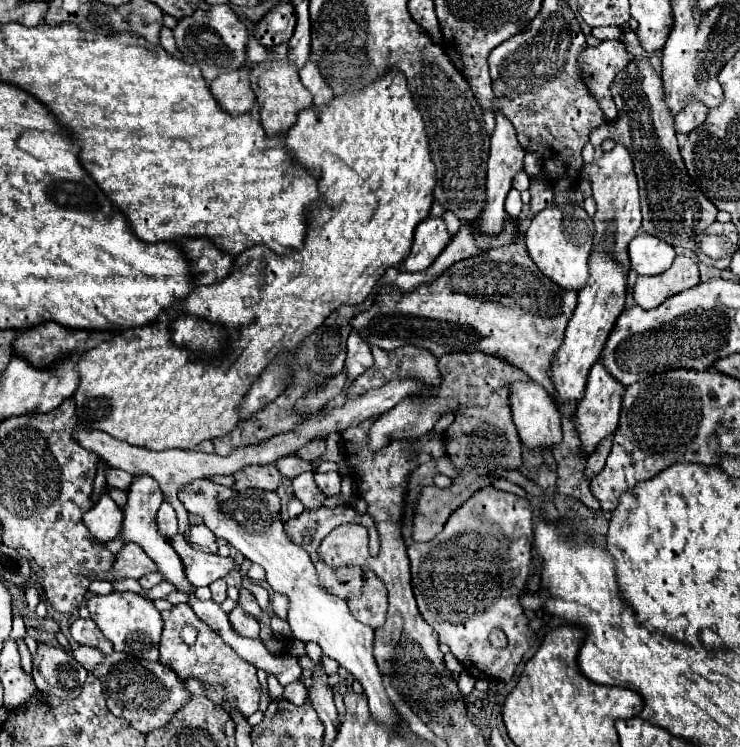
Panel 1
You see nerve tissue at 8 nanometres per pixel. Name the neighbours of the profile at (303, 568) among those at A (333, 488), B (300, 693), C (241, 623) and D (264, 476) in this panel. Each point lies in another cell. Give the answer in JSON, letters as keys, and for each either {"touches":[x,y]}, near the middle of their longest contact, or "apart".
{"A":"apart","B":"apart","C":"apart","D":{"touches":[253,487]}}

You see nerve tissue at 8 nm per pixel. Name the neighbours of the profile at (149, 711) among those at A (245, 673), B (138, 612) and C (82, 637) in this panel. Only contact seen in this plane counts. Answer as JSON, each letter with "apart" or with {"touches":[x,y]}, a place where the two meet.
{"A":{"touches":[172,670]},"B":{"touches":[136,657]},"C":{"touches":[97,648]}}

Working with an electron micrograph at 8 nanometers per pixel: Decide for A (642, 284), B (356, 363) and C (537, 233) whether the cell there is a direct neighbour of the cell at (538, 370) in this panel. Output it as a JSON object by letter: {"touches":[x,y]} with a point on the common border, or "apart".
{"A":"apart","B":{"touches":[361,337]},"C":{"touches":[541,271]}}

